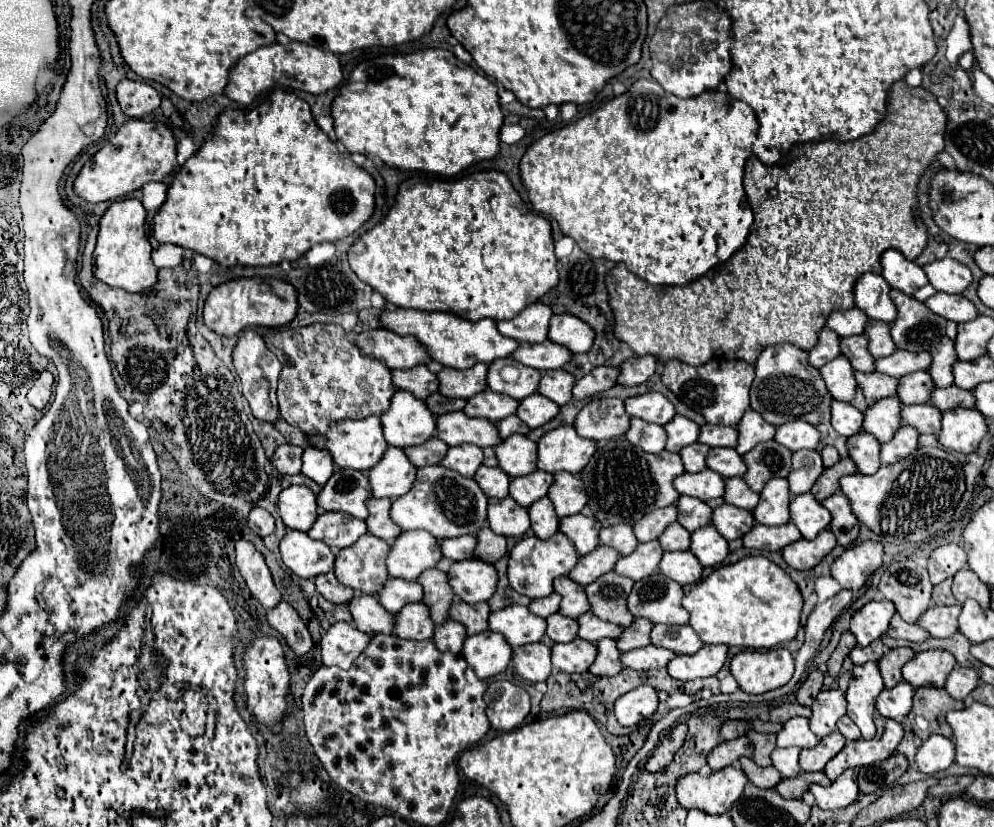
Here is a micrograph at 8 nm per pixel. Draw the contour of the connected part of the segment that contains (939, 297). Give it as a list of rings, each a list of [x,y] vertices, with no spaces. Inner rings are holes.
[[[942,291],[928,297],[924,301],[924,305],[932,313],[936,313],[944,319],[956,321],[956,323],[966,323],[966,321],[974,319],[974,315],[978,313],[976,307],[964,295],[950,295],[950,293],[942,293]]]

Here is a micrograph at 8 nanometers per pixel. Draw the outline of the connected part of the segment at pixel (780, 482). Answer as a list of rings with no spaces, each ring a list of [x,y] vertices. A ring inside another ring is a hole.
[[[770,479],[760,491],[758,507],[752,509],[754,521],[760,525],[784,525],[790,521],[790,493],[786,479]]]

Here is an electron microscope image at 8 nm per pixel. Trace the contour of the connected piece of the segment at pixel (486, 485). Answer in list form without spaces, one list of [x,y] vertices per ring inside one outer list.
[[[484,465],[478,467],[478,471],[474,473],[474,481],[480,485],[480,489],[488,497],[504,499],[508,495],[510,477],[506,473],[502,473],[498,467],[484,467]]]

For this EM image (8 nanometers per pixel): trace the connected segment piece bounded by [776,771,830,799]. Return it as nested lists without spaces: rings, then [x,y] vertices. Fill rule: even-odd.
[[[818,771],[818,773],[800,773],[794,779],[782,779],[776,789],[782,797],[786,799],[800,799],[804,795],[804,791],[808,791],[810,783],[818,783],[818,785],[830,785],[830,779]]]

